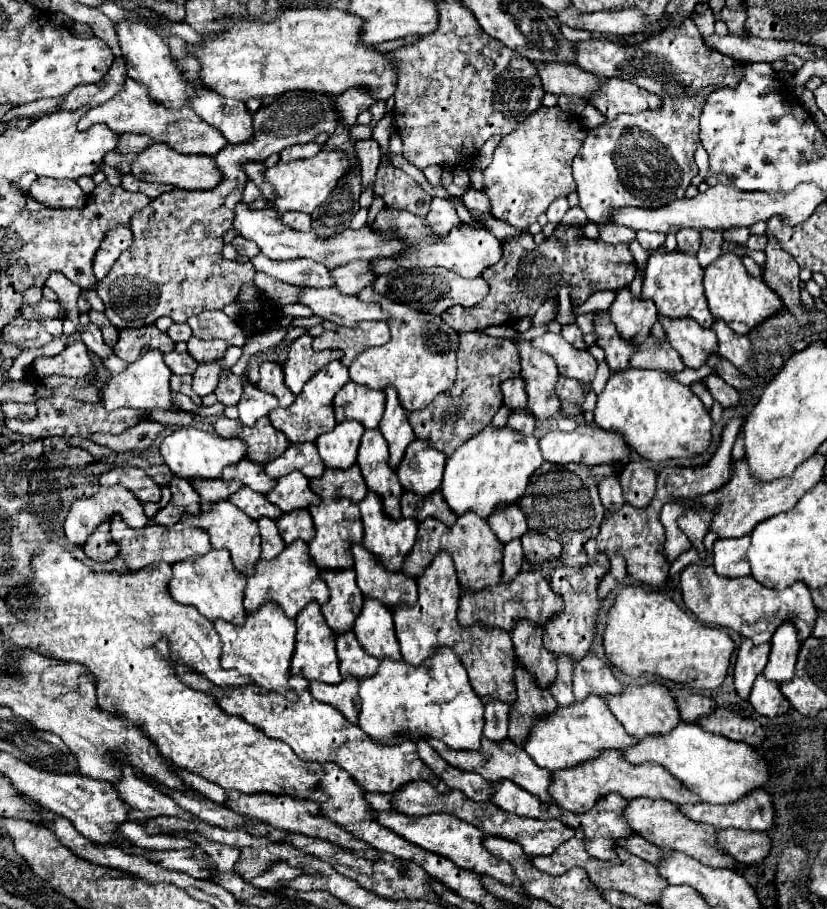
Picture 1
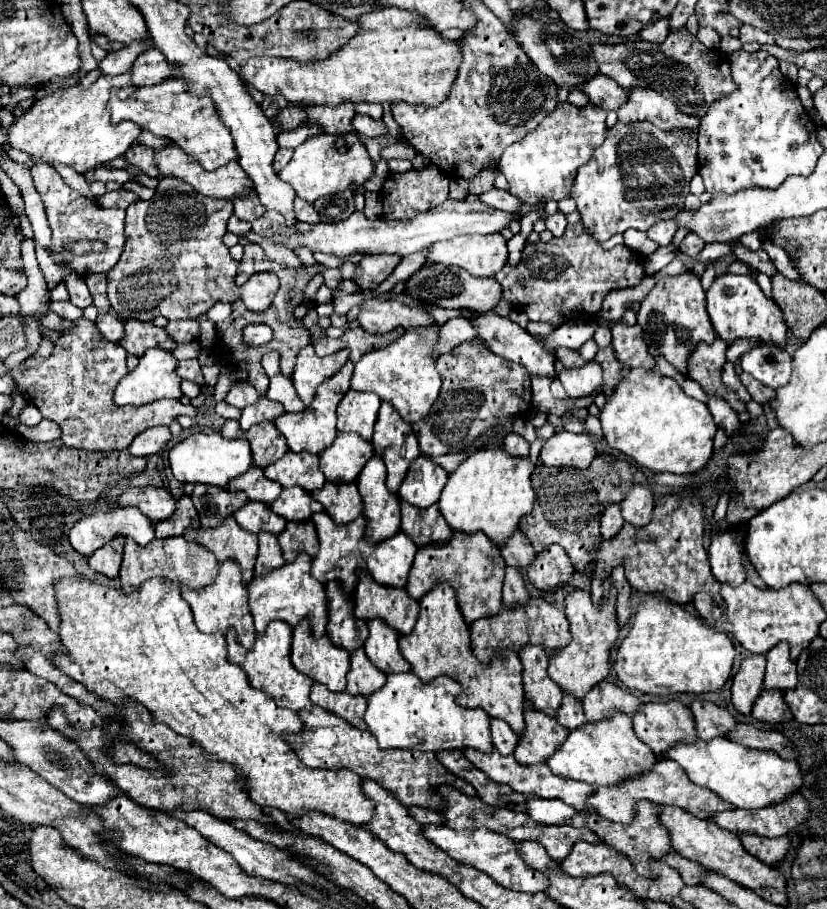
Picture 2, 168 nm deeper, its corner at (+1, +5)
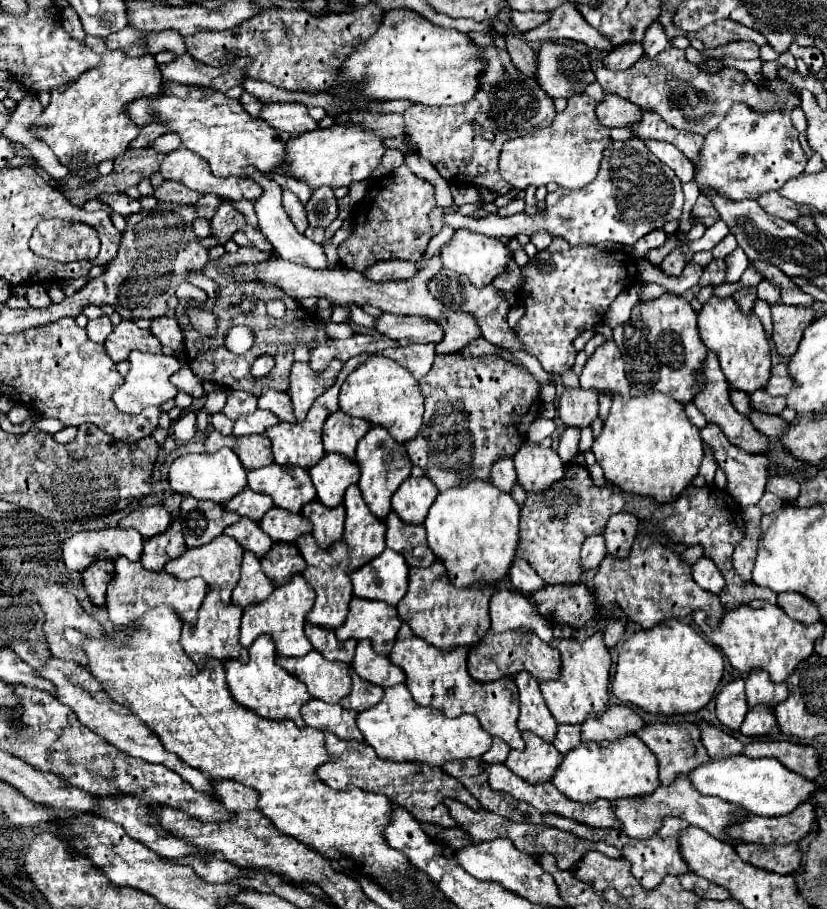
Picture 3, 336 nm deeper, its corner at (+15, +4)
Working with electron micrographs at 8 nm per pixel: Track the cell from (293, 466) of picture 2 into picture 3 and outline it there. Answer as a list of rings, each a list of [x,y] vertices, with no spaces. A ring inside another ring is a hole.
[[[276,462],[258,470],[250,470],[248,486],[254,492],[272,496],[276,506],[290,512],[300,512],[306,502],[316,498],[314,484],[304,468],[280,468]]]

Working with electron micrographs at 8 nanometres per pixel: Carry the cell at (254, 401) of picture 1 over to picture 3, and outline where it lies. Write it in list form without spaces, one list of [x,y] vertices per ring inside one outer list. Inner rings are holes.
[[[256,410],[248,416],[240,416],[240,420],[234,422],[234,436],[248,436],[248,434],[264,434],[266,428],[274,426],[278,422],[278,418],[268,412],[268,410]]]

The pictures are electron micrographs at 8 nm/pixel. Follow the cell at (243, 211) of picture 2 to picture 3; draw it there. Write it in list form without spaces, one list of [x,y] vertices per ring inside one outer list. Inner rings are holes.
[[[222,200],[218,212],[212,218],[212,228],[214,228],[212,236],[216,236],[220,244],[226,244],[232,238],[232,234],[236,230],[242,230],[244,226],[246,226],[244,214],[234,208],[232,200]]]

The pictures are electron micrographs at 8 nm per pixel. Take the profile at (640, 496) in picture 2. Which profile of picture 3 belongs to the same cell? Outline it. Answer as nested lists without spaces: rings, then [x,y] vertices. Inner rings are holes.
[[[618,512],[618,514],[610,516],[606,530],[604,530],[608,554],[626,558],[632,548],[636,532],[638,532],[638,520],[630,512]]]

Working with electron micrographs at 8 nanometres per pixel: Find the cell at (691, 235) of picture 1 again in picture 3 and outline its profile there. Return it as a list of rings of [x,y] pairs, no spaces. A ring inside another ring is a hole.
[[[676,248],[676,250],[672,250],[672,252],[664,258],[660,270],[662,270],[664,274],[670,274],[670,276],[680,276],[686,264],[688,264],[688,262],[686,262],[686,256],[680,254],[680,250]]]

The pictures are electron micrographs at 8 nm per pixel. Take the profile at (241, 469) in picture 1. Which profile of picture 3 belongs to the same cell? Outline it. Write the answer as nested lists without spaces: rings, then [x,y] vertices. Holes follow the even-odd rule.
[[[244,488],[240,496],[232,496],[228,504],[224,504],[226,510],[234,510],[240,516],[248,516],[252,520],[260,520],[268,508],[272,508],[272,498],[264,496],[262,492],[252,492],[250,488]]]

